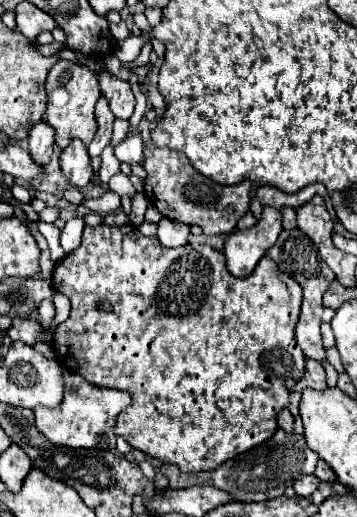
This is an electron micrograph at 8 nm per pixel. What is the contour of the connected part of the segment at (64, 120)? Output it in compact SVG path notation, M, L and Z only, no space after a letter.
M58 60L58 64L52 66L48 80L46 80L46 92L48 92L48 108L46 108L46 122L56 130L56 144L60 148L66 148L70 140L78 138L86 146L92 142L96 132L96 118L94 118L94 106L98 102L98 80L96 76L78 62Z

